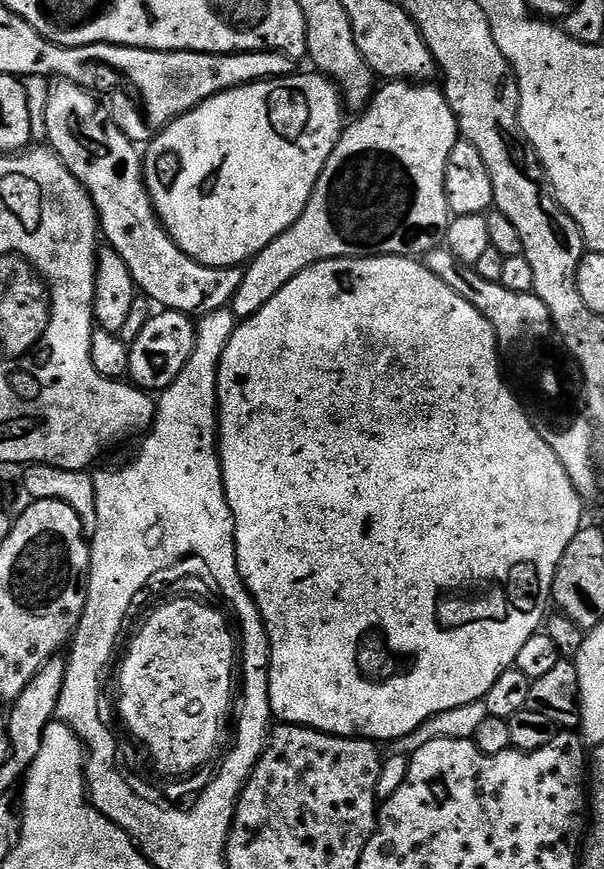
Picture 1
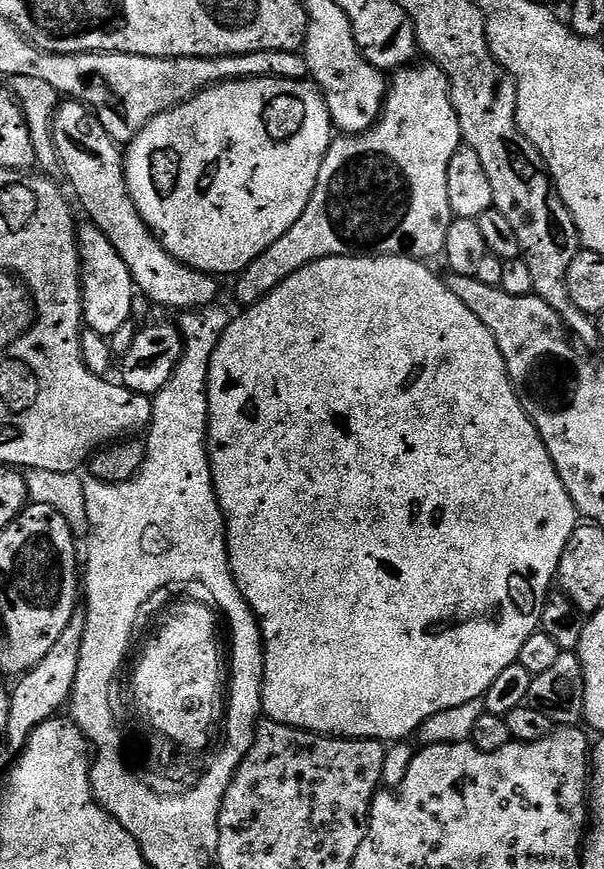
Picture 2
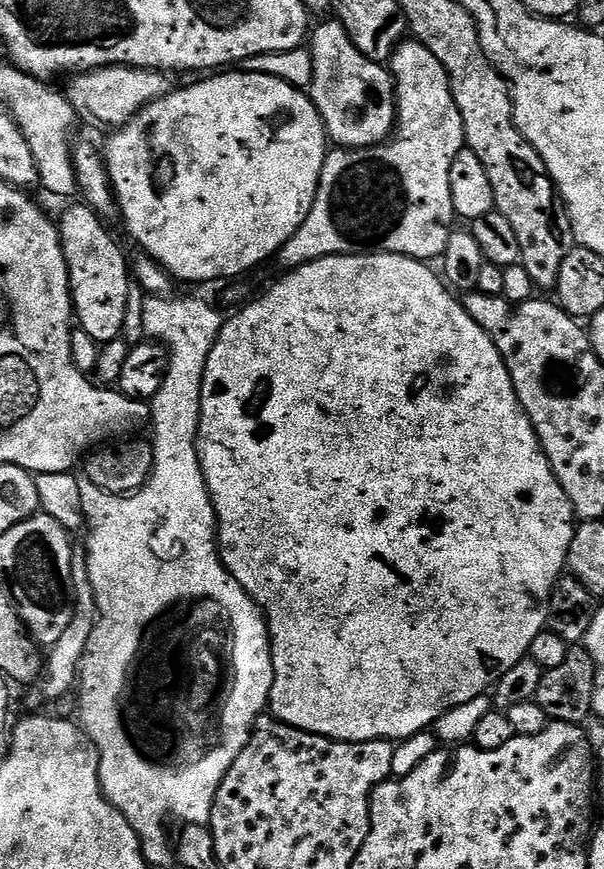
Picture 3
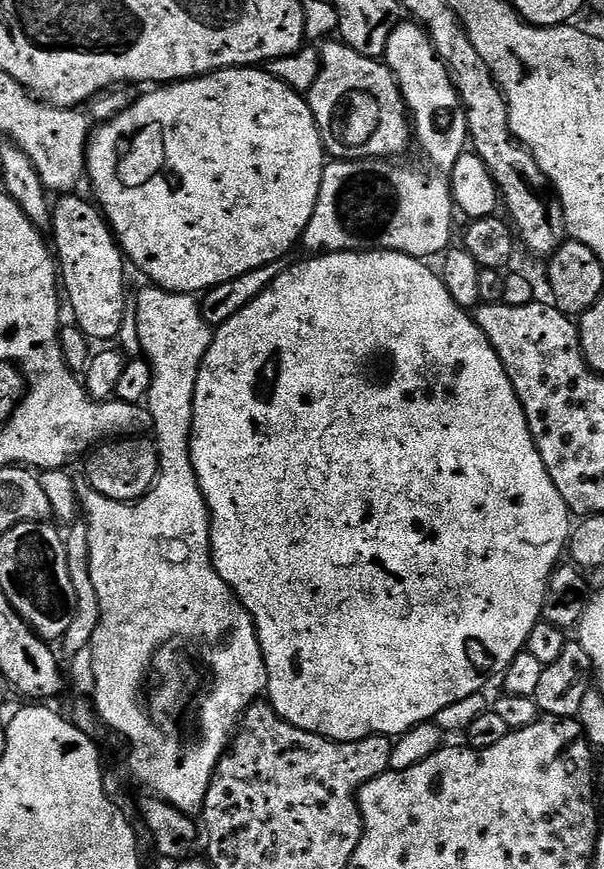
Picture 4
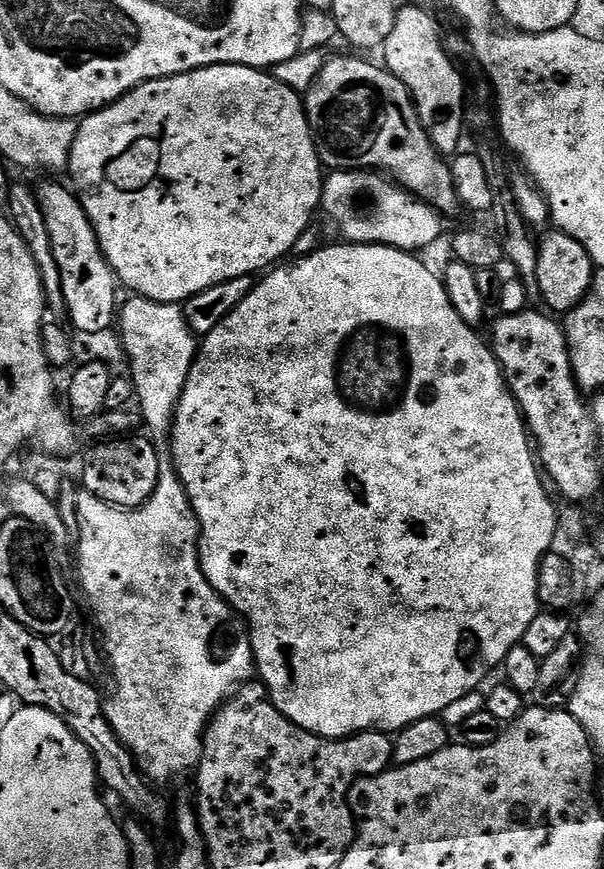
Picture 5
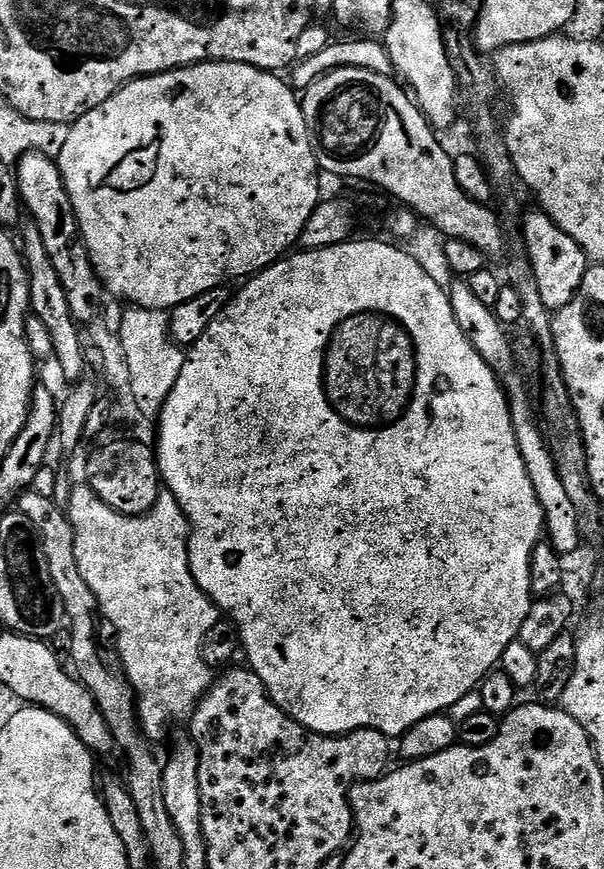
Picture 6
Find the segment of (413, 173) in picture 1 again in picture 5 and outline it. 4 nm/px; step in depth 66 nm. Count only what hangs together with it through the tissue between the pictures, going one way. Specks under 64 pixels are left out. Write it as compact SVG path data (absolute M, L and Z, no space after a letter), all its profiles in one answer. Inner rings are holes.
M401 7L396 13L394 30L382 49L383 63L408 88L420 120L433 146L441 154L455 153L460 139L466 136L464 80L456 69L457 61L450 55L445 41L440 41L440 24L424 8ZM376 170L333 171L324 181L322 212L332 219L333 226L344 235L341 237L349 244L385 244L387 248L398 248L401 252L416 254L419 253L419 248L430 247L440 236L441 213Z

